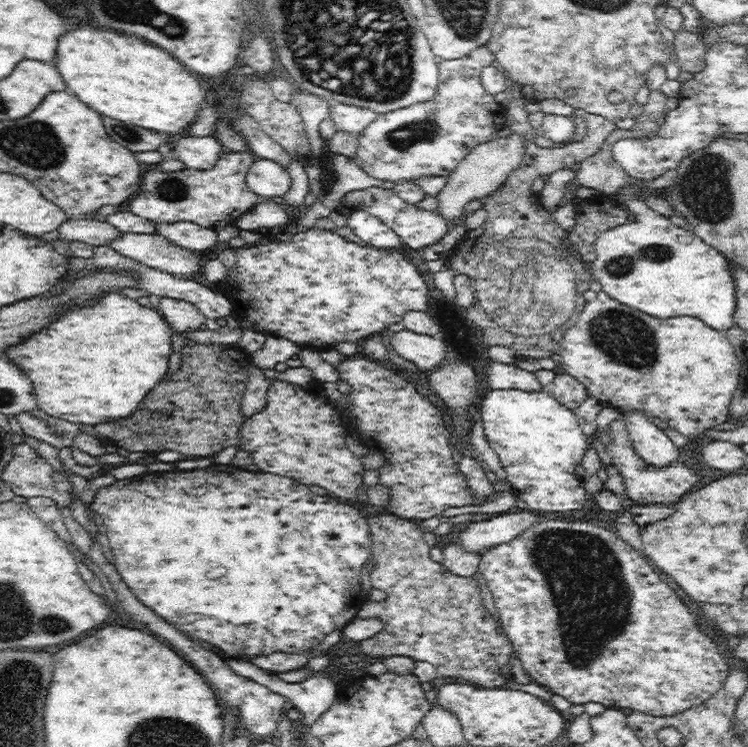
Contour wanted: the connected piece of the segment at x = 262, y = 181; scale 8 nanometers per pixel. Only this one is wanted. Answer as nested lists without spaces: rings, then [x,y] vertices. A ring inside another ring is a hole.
[[[266,158],[258,159],[250,166],[245,181],[254,193],[266,199],[272,196],[282,197],[292,186],[292,179],[286,168]]]

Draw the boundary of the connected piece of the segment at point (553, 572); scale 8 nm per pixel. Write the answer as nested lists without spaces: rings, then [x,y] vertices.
[[[564,518],[544,520],[530,526],[522,535],[513,538],[510,542],[484,551],[481,554],[478,572],[482,574],[492,593],[504,633],[510,640],[523,668],[531,676],[531,680],[548,687],[553,694],[567,698],[573,705],[600,702],[607,709],[638,711],[658,717],[674,716],[706,702],[724,686],[728,678],[729,667],[718,651],[715,640],[700,631],[700,626],[692,616],[693,613],[682,603],[674,590],[660,580],[653,567],[648,564],[646,556],[624,542],[618,533],[609,532],[589,522]]]

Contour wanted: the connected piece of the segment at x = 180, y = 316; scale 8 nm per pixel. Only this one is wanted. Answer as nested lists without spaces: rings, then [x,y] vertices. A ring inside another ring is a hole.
[[[166,296],[160,297],[159,307],[156,309],[166,318],[166,322],[172,327],[172,330],[181,334],[195,331],[207,320],[190,302]]]

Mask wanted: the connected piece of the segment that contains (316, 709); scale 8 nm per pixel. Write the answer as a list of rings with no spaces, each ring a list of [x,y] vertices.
[[[230,657],[224,658],[225,663],[235,671],[236,674],[254,680],[272,691],[276,691],[286,698],[287,702],[292,702],[293,706],[302,713],[299,722],[302,724],[301,729],[306,730],[308,727],[323,713],[326,712],[332,703],[336,700],[338,694],[339,682],[331,681],[330,677],[320,670],[306,680],[298,683],[288,683],[277,677],[273,673],[266,672],[258,668],[254,663],[246,660],[238,660]]]

